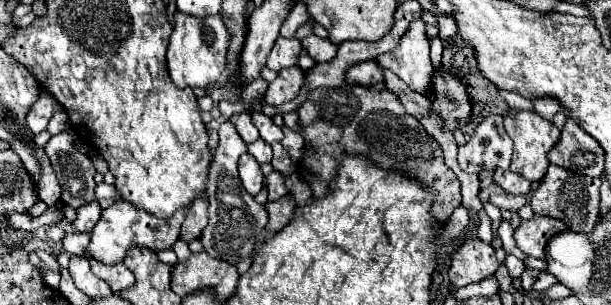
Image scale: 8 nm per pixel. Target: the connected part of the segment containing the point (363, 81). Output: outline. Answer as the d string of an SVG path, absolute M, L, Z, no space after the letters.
M362 61L358 65L352 65L346 73L348 83L360 83L360 85L370 85L370 83L380 83L384 81L384 69L376 61Z

